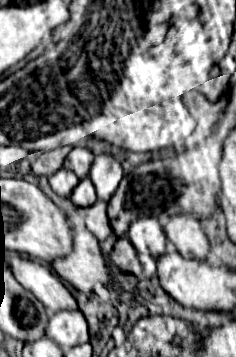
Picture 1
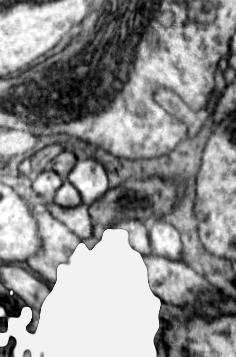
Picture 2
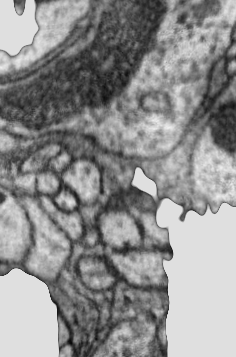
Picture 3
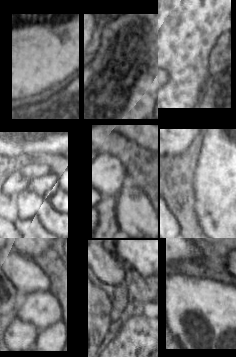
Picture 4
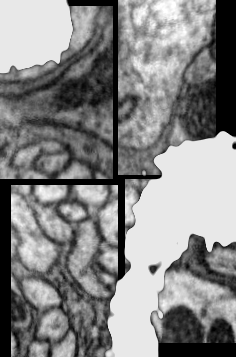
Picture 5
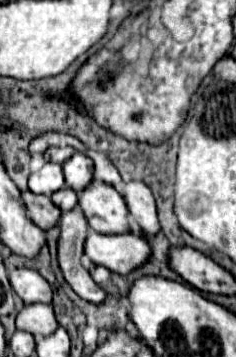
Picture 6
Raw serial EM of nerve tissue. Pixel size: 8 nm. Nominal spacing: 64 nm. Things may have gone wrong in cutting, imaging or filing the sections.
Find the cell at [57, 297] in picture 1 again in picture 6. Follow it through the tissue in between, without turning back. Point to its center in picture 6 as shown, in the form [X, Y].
[27, 284]

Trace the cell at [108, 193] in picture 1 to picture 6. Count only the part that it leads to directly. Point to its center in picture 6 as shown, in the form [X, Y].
[78, 171]

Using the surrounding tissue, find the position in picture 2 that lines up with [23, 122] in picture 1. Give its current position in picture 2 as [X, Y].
[41, 109]

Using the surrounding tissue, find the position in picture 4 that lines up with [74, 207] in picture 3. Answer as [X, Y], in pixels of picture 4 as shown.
[98, 201]

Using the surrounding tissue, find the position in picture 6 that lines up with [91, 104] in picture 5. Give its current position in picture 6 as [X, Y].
[95, 100]

